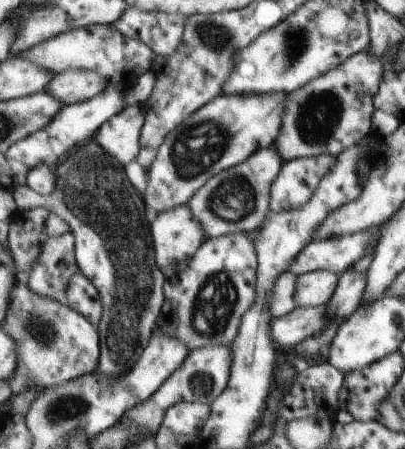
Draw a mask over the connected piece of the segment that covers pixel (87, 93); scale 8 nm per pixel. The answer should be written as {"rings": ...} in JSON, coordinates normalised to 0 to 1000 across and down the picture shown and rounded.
{"rings":[[[178,154],[138,165],[111,203],[158,234],[198,232],[254,207],[269,187],[267,176],[237,158]]]}

